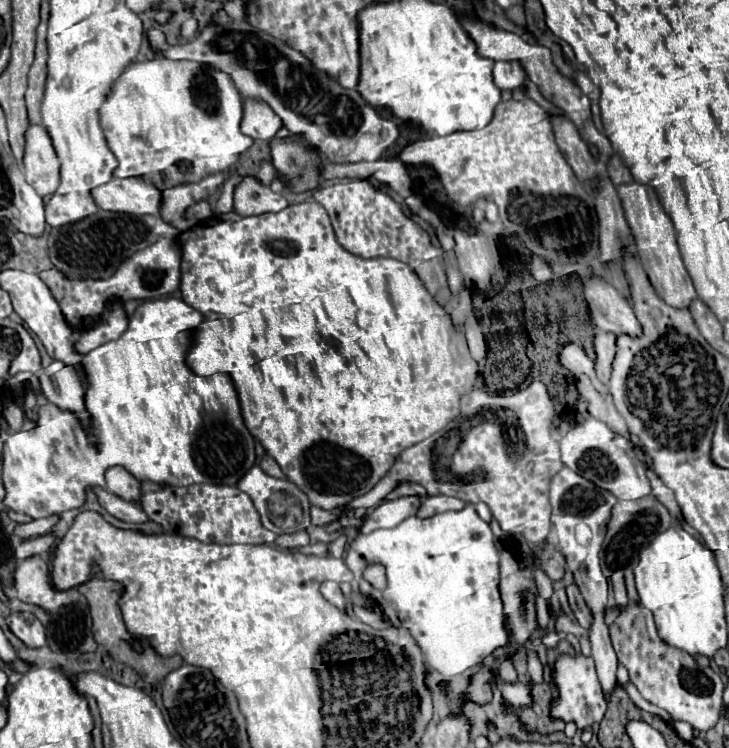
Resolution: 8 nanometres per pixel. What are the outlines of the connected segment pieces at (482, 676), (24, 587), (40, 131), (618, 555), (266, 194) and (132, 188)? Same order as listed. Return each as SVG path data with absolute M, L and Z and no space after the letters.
M488 668L474 674L472 682L468 686L468 698L474 702L480 702L480 704L490 702L492 700L492 692L490 692L490 684L488 684L490 678L492 678L492 672Z
M40 554L18 562L16 572L14 572L14 586L22 602L40 606L48 614L58 614L62 606L74 604L80 598L76 588L60 592L52 586L48 560Z
M38 124L28 126L22 164L24 164L26 182L40 196L48 196L56 192L60 184L60 162L44 126Z
M652 494L632 502L616 502L612 508L612 518L608 522L608 532L604 538L604 562L610 570L632 568L638 564L638 554L644 546L648 546L662 530L668 530L674 524L670 512L662 502L658 502Z
M244 176L240 184L234 186L234 210L240 216L256 216L264 212L280 212L288 206L286 198L282 194L274 194L266 184L262 184L256 176Z
M112 178L110 182L92 188L90 194L100 210L126 214L156 214L162 196L162 192L152 188L144 178Z

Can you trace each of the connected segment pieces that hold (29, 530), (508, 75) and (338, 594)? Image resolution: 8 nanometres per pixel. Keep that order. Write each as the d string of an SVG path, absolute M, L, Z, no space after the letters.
M50 516L50 518L42 518L42 520L32 520L32 522L26 522L26 524L18 524L14 528L14 534L22 540L28 540L28 538L36 538L36 536L42 536L46 532L50 532L52 526L58 524L58 516Z
M496 62L492 76L494 76L494 84L500 90L520 88L524 84L524 80L526 80L524 70L516 62Z
M324 582L324 584L320 586L320 592L322 592L322 596L324 596L330 604L334 604L338 610L346 612L346 596L344 596L342 590L338 588L338 582Z

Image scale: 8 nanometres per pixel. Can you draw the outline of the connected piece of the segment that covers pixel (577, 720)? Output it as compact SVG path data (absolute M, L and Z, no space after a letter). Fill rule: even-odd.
M560 654L552 664L552 680L558 688L558 700L554 700L550 706L550 718L574 722L578 730L584 730L604 718L606 700L604 700L600 682L596 678L592 656L586 658L582 654L576 654L576 656Z

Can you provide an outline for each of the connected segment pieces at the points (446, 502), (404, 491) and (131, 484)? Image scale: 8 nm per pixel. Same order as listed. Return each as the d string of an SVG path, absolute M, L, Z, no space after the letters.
M428 496L420 510L418 510L418 518L430 518L438 512L446 512L446 510L460 510L464 508L464 502L458 498L450 498L450 496Z
M400 482L384 500L396 500L396 498L400 498L400 496L420 496L420 498L424 498L424 496L428 496L426 494L426 490L420 486L420 484L414 484L414 482Z
M114 466L106 472L106 490L110 490L112 494L116 494L128 502L140 502L140 496L142 496L140 480L136 480L122 466Z

